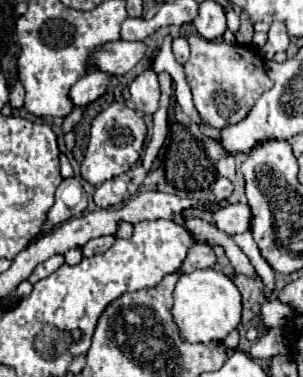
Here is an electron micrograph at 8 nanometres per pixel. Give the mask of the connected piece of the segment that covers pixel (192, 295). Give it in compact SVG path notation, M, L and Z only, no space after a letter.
M206 268L194 270L190 274L180 274L174 288L174 322L180 328L180 334L188 342L212 342L224 340L238 324L242 316L242 302L236 284L222 272Z

